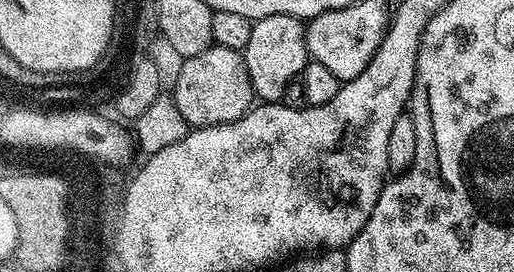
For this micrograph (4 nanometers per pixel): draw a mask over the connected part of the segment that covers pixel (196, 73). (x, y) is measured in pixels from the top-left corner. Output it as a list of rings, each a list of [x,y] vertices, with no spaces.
[[[211,44],[210,48],[200,51],[200,55],[187,57],[181,64],[172,96],[176,107],[180,107],[180,115],[184,115],[190,126],[223,125],[235,121],[255,104],[252,79],[248,79],[248,67],[242,53]]]

